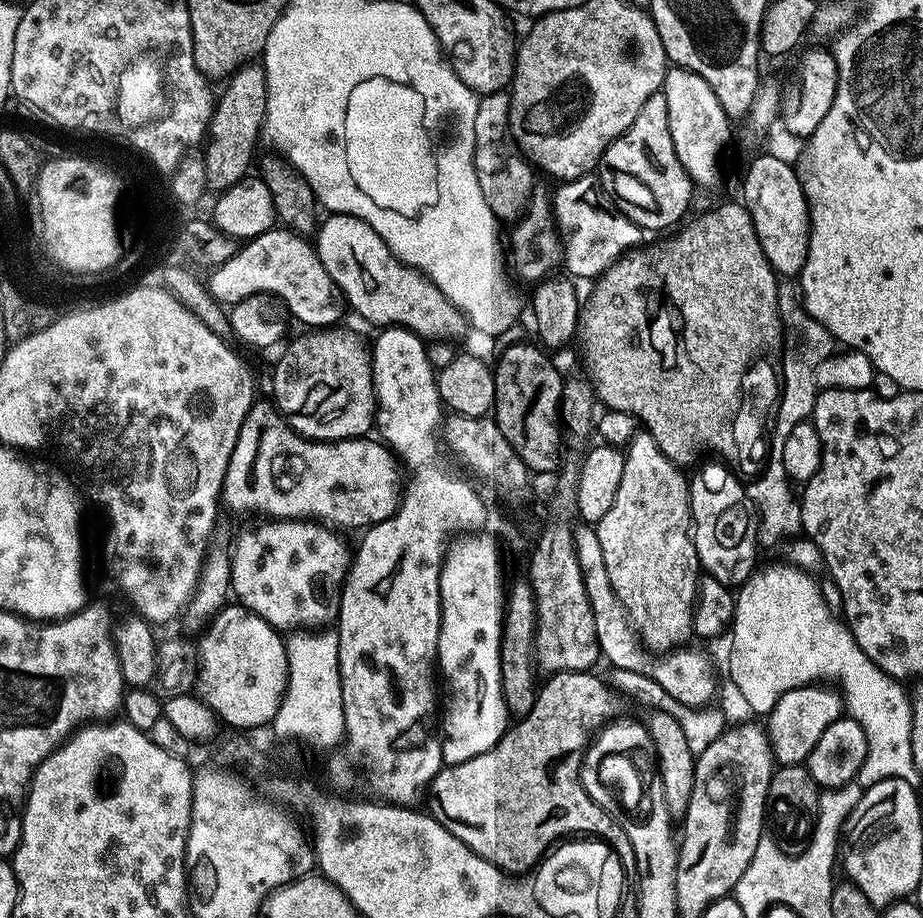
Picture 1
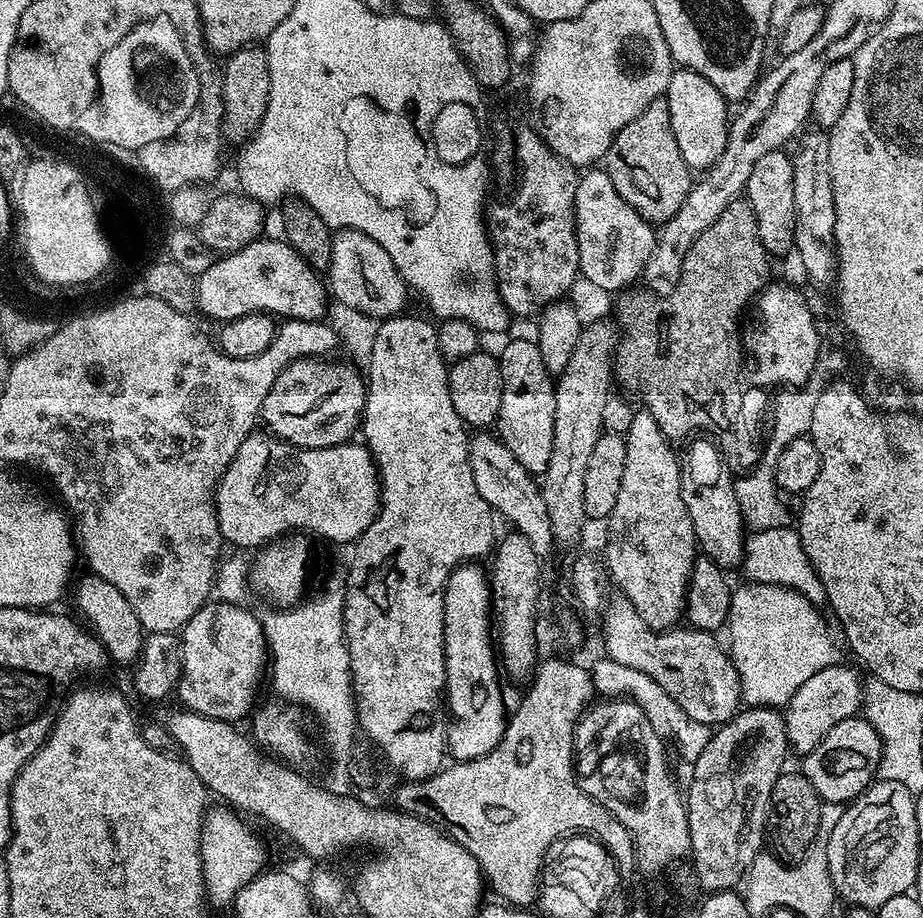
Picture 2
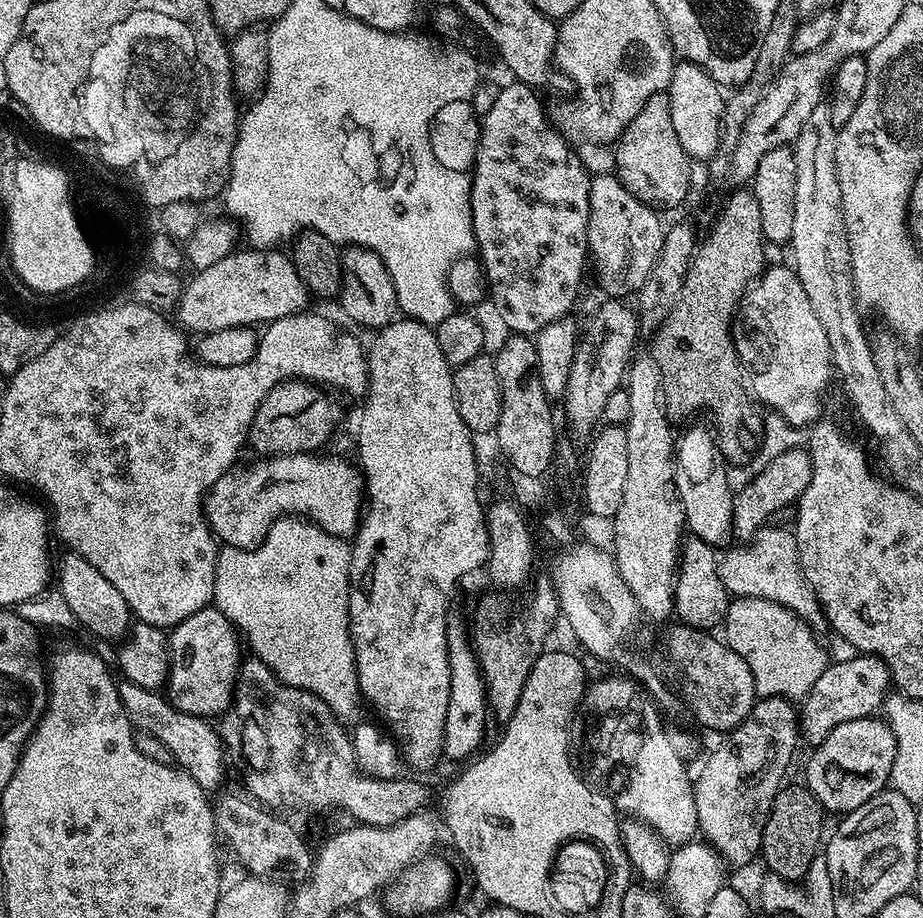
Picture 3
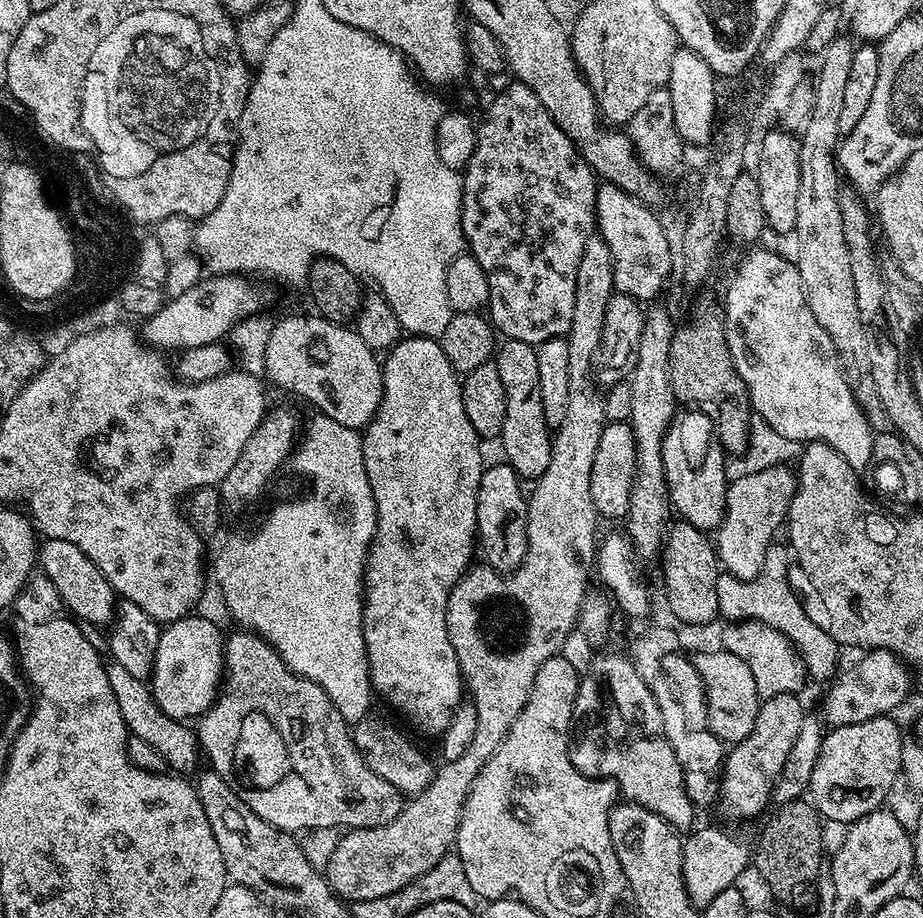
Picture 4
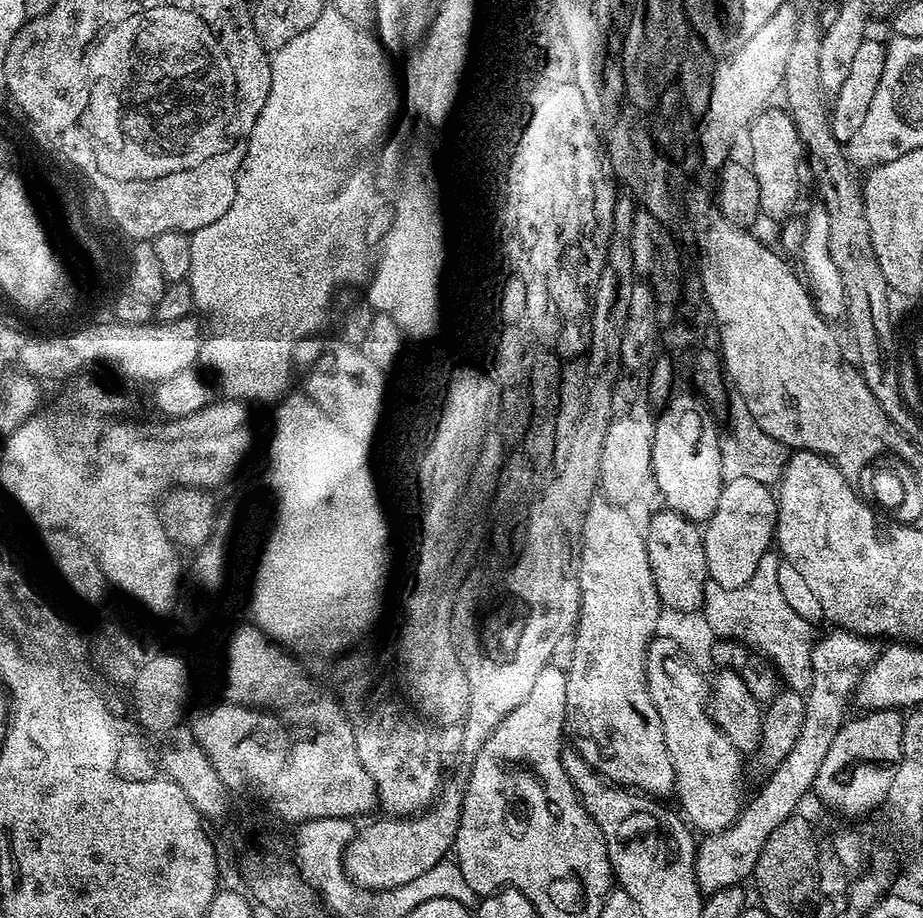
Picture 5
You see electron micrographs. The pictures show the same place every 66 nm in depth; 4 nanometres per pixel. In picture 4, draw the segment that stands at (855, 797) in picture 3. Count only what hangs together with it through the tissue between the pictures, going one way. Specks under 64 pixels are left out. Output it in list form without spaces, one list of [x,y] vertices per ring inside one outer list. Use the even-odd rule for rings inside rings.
[[[891,715],[875,716],[866,722],[832,728],[825,735],[818,762],[810,774],[810,803],[825,821],[847,826],[877,811],[891,797],[901,779],[902,750],[906,737]]]

